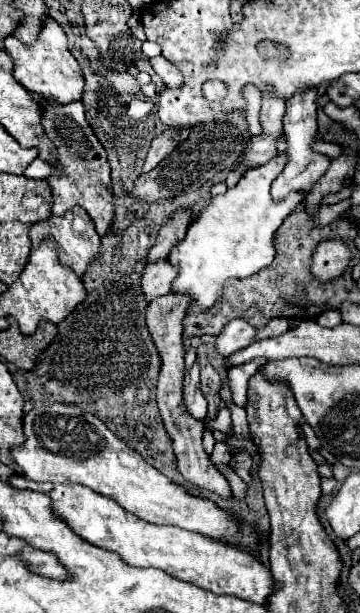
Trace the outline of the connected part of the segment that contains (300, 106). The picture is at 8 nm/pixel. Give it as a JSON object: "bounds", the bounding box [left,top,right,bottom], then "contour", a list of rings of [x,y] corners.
{"bounds":[271,91,331,201],"contour":[[[297,91],[297,95],[287,101],[287,113],[283,119],[283,127],[285,127],[285,141],[287,141],[287,149],[285,149],[287,163],[271,185],[271,195],[275,201],[283,201],[293,191],[309,195],[315,189],[315,185],[319,183],[319,179],[325,175],[325,171],[329,169],[329,163],[331,163],[331,157],[321,155],[311,147],[317,141],[315,91]]]}

